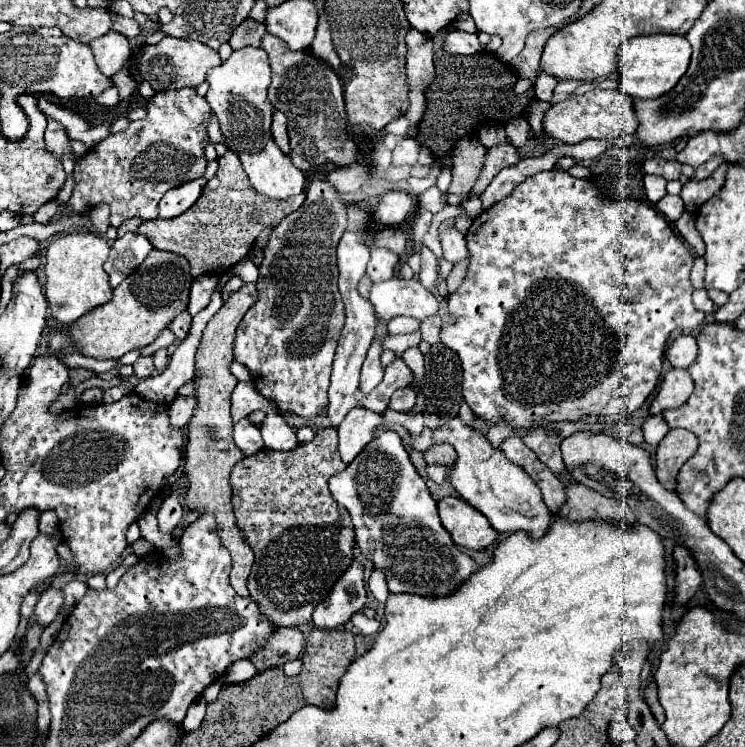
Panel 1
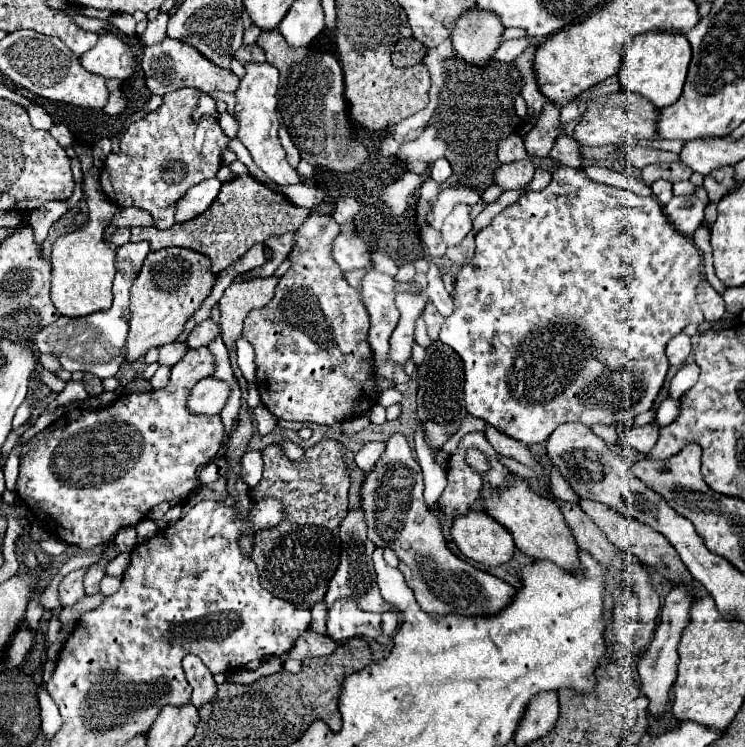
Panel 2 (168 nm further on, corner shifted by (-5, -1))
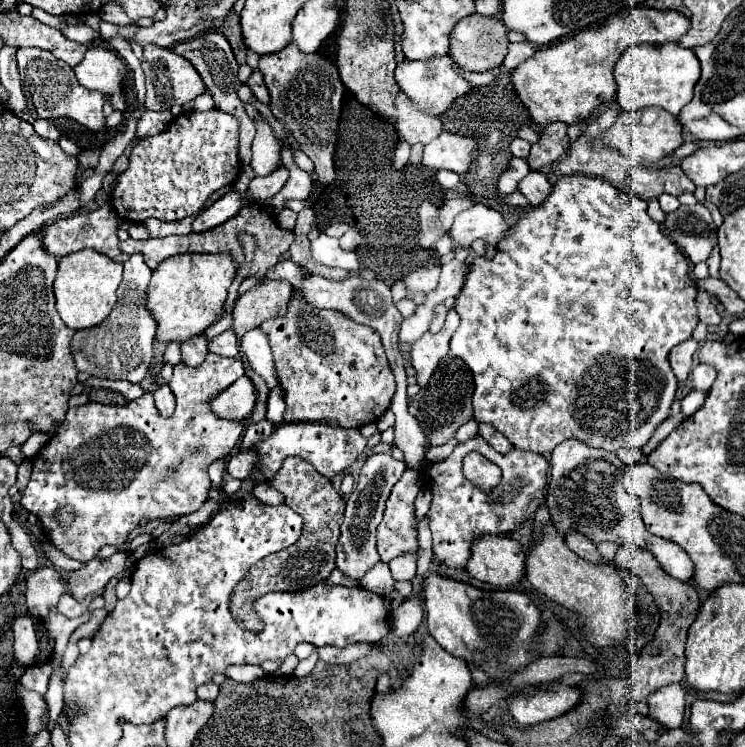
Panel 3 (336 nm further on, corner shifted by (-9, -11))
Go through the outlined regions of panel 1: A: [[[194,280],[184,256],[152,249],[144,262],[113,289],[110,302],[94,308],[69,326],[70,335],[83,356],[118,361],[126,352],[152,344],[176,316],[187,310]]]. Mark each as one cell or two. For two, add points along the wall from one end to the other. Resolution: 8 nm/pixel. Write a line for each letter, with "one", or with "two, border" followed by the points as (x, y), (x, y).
A: one

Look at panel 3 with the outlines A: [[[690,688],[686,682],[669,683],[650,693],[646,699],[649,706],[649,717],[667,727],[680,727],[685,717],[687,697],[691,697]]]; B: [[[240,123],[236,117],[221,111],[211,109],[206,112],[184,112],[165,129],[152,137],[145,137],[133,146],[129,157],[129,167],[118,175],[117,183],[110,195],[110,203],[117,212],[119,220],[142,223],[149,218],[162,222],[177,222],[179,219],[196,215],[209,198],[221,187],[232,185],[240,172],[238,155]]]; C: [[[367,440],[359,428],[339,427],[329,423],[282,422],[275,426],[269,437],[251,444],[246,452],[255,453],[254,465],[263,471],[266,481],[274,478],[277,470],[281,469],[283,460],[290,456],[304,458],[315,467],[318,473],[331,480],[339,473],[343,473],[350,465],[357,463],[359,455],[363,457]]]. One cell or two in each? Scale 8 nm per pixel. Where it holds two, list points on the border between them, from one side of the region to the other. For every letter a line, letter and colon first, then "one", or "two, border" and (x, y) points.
A: one
B: one
C: one

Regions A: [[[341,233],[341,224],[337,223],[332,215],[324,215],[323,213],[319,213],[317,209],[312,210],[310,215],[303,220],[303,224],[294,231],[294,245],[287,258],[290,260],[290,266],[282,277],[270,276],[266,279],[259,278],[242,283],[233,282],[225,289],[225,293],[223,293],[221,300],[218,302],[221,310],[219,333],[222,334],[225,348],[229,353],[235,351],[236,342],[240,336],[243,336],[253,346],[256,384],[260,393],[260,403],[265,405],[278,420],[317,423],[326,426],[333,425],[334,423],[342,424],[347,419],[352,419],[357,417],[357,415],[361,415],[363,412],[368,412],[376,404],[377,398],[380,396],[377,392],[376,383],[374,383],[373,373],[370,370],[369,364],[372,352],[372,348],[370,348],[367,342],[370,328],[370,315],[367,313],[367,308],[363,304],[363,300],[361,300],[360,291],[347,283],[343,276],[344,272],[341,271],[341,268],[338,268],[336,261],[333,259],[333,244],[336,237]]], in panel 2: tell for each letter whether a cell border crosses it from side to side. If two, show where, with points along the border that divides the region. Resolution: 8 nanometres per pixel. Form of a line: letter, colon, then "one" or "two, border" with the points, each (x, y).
A: two, border (279, 278), (272, 298), (263, 306), (254, 308), (243, 319), (241, 325), (242, 335)

